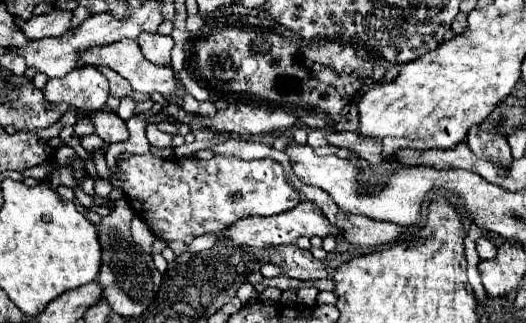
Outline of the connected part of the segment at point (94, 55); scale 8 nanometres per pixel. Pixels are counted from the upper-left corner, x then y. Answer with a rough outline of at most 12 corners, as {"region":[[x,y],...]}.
{"region":[[135,40],[89,48],[81,64],[109,66],[135,92],[175,98],[177,76],[149,64]]}

